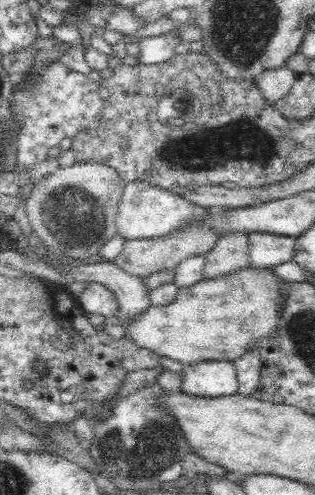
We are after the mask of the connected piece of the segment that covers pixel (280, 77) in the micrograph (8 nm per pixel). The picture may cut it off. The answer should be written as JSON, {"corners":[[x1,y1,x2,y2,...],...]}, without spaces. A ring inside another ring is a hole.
{"corners":[[284,65,282,68,268,69,262,72,260,78,256,78,255,84,262,92,263,100,274,106,284,100,284,96,290,92,298,75]]}

